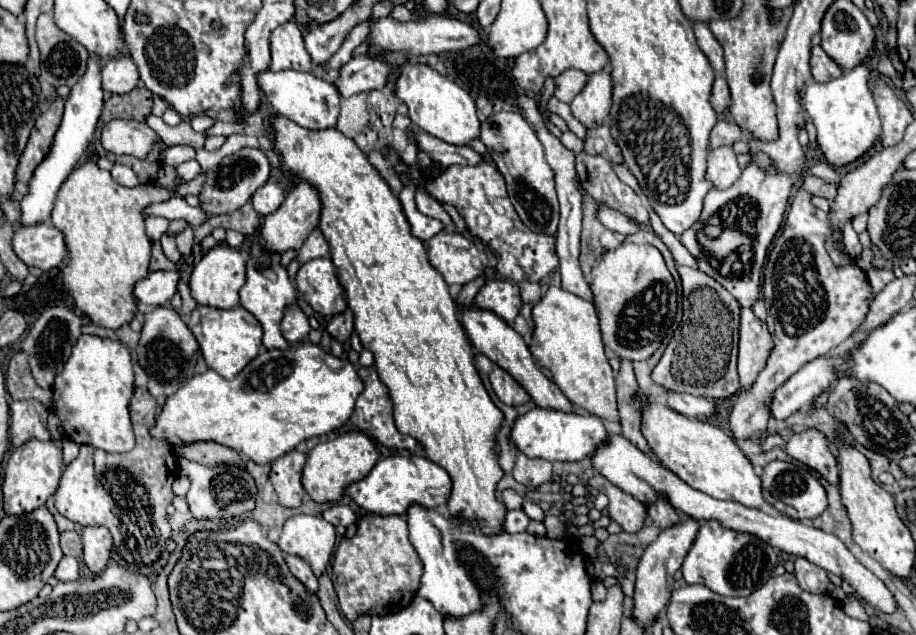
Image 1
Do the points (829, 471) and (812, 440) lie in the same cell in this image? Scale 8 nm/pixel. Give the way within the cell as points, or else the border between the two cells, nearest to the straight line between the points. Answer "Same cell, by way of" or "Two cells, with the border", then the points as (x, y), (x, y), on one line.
Same cell, by way of (818, 459)

